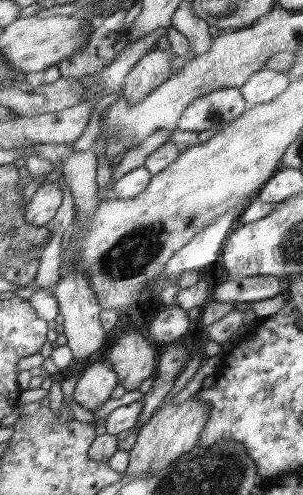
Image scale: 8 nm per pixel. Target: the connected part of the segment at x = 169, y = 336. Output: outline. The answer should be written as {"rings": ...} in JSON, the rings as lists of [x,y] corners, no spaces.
{"rings":[[[168,305],[166,310],[157,314],[154,320],[150,321],[144,328],[146,337],[156,341],[156,344],[164,346],[179,342],[180,336],[188,332],[190,328],[190,317],[188,311],[182,309],[180,305]]]}

